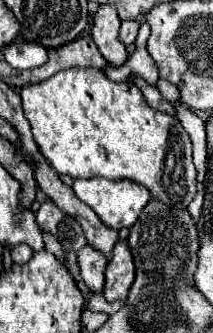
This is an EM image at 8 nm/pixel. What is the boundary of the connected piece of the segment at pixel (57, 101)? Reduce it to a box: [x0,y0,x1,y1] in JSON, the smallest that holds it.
[21,69,197,209]

